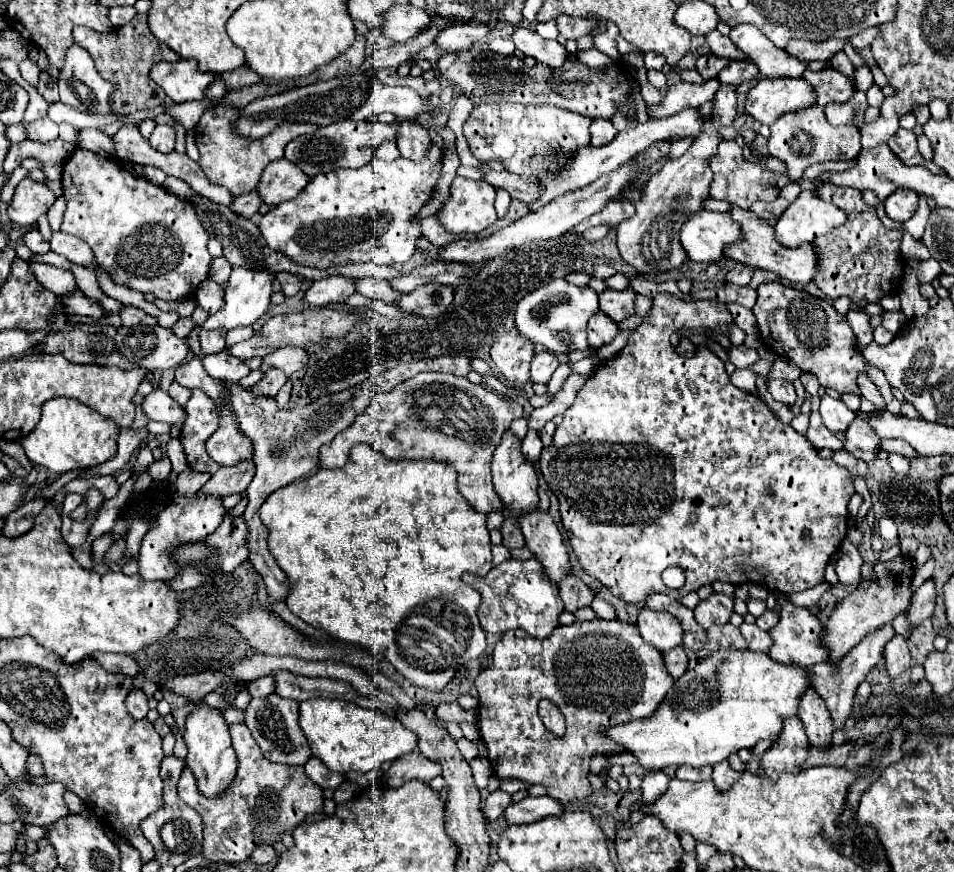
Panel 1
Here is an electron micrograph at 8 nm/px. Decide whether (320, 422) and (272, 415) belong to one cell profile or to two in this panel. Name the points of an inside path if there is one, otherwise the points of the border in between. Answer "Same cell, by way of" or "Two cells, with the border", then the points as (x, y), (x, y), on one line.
Same cell, by way of (298, 421), (270, 420)

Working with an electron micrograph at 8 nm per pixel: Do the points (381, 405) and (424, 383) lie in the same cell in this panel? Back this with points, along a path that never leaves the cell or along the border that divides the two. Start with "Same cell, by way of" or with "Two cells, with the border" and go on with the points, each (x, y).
Same cell, by way of (401, 389)

